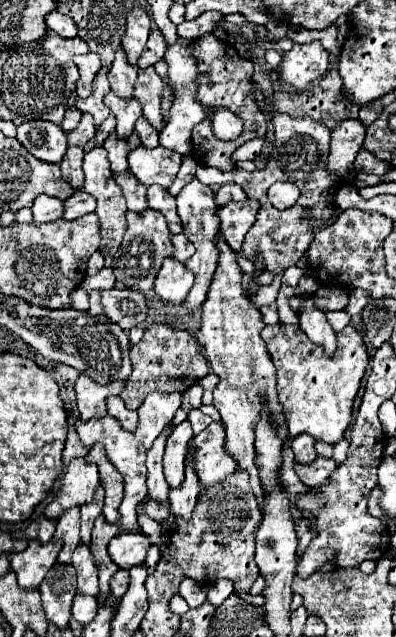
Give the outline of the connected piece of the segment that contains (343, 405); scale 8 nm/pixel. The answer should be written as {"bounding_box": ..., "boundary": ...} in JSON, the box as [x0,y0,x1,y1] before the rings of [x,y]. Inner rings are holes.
{"bounding_box":[261,325,369,445],"boundary":[[[267,325],[263,327],[261,337],[277,369],[277,395],[285,413],[289,437],[309,433],[329,445],[341,441],[351,423],[353,399],[369,363],[363,335],[347,325],[337,335],[337,353],[333,353],[333,357],[325,357],[321,345],[313,345],[309,337],[301,333],[299,325]]]}

